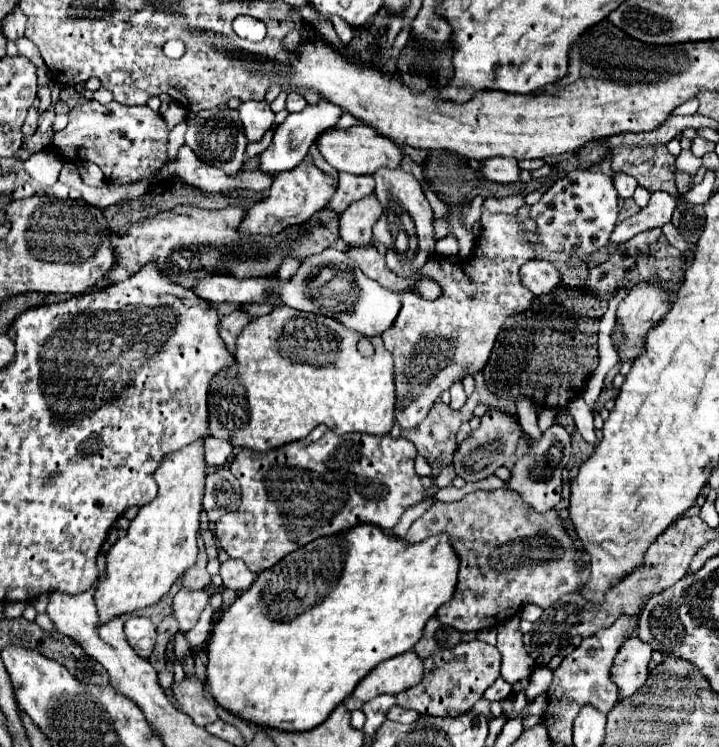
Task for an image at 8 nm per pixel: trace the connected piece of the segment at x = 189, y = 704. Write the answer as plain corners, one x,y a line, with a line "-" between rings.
185,675
185,679
181,683
173,681
171,691
179,703
179,709
183,713
187,713
195,721
195,725
203,727
203,725
219,719
215,705
205,697
203,683
199,681
197,675

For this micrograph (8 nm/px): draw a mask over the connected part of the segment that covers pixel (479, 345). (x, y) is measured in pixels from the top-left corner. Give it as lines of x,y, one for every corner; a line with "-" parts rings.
485,209
479,223
483,229
475,241
473,255
467,261
451,263
447,257
437,255
431,257
435,261
427,261
427,265
419,271
419,279
431,277
443,287
441,297
435,301
425,301
415,293
407,293
407,289
417,283
415,277
395,277
395,273
391,273
385,265
385,255
377,253
377,249
347,249
347,255
367,277
395,293
401,293
403,307
399,317
381,337
395,361
395,421
403,429
419,425
437,397
455,381
481,371
489,359
503,321
509,315
523,313
531,307
533,295
521,285
519,269
523,263
537,259
537,255
531,241
523,233
521,223
515,215
489,213

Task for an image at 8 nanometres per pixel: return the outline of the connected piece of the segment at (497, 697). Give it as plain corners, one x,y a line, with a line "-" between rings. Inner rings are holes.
497,679
489,689
487,689
483,695
487,701
501,701
503,697
507,697
511,693
511,687
503,681
503,679
-
487,695
487,697
485,697

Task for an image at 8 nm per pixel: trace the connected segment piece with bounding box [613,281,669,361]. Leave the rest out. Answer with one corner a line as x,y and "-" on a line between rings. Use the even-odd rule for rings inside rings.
647,281
647,285
639,285
635,287
617,307
617,325
621,325
621,335
623,335
623,341
621,343
615,343
613,341
613,347
619,355
621,361
633,361
633,357
639,357
639,353
643,351
643,341
647,337
647,333
667,315
669,311
669,295
661,291
659,285
651,285

